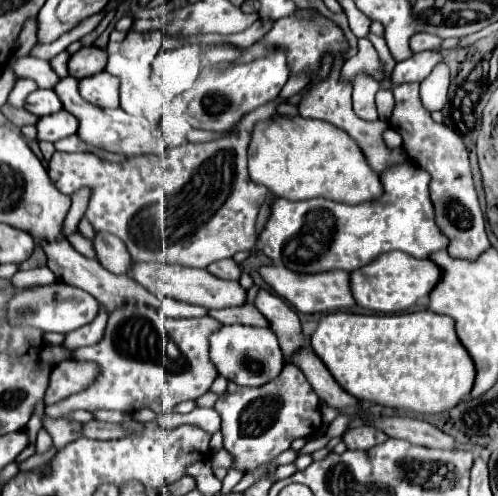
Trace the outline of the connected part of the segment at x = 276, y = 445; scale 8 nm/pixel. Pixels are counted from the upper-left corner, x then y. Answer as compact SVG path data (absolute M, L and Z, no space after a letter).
M287 363L285 369L289 369L287 373L281 373L277 377L277 381L271 381L269 385L263 387L241 387L235 383L229 383L225 395L217 395L213 391L207 391L205 395L201 395L197 399L199 407L213 407L219 411L223 423L221 423L221 431L225 431L227 435L223 435L223 447L235 457L235 465L241 471L251 471L255 467L259 467L261 463L271 461L273 457L277 457L281 451L291 447L291 441L297 437L309 437L313 433L319 431L319 427L323 427L323 419L321 419L321 411L319 411L319 397L313 391L313 387L309 385L309 381L305 379L305 375L301 373L299 367Z

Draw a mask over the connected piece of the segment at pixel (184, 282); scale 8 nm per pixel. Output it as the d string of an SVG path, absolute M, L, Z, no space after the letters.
M133 263L133 275L139 285L145 285L151 293L173 297L177 301L189 301L193 305L201 305L207 309L227 309L247 303L247 291L239 285L239 281L229 279L217 279L205 269L193 269L193 267L181 267L181 265L161 265L161 263Z

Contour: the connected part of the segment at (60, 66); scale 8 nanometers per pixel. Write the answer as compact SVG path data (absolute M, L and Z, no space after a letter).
M65 50L49 61L52 69L55 73L57 73L57 75L59 75L60 78L65 78L69 75L67 69L69 57L70 54Z

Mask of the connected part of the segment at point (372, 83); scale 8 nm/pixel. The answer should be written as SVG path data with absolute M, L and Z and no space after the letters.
M365 71L357 73L353 79L353 111L365 121L377 121L375 111L375 93L379 83Z

